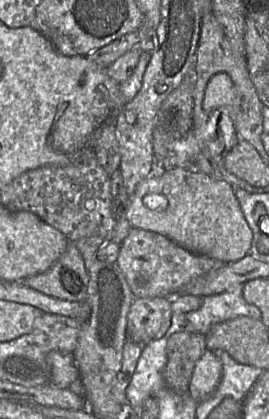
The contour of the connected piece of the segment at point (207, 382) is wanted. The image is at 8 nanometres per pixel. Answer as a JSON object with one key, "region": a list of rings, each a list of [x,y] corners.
{"region":[[[206,349],[195,364],[189,383],[189,395],[197,402],[210,397],[216,390],[222,375],[222,363],[212,350]]]}

